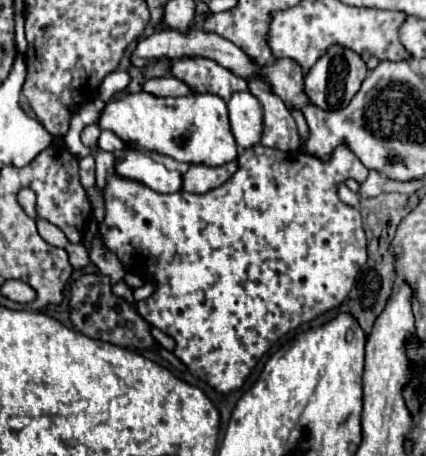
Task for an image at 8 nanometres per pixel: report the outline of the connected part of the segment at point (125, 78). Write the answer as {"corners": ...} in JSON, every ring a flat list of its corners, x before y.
{"corners":[[110,72,110,74,106,74,106,78,102,80,102,84,98,88,100,98,104,102,108,102,114,94,124,90,128,86,128,82,130,82,130,76,126,72]]}

